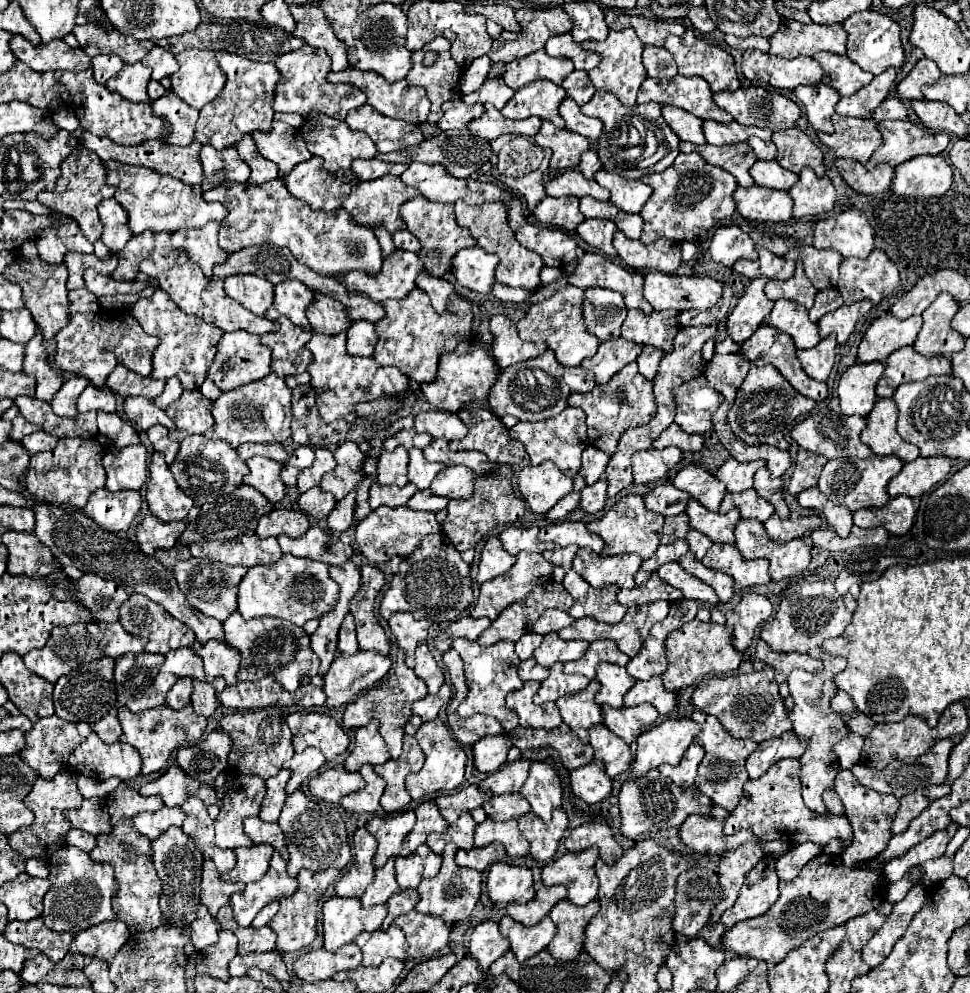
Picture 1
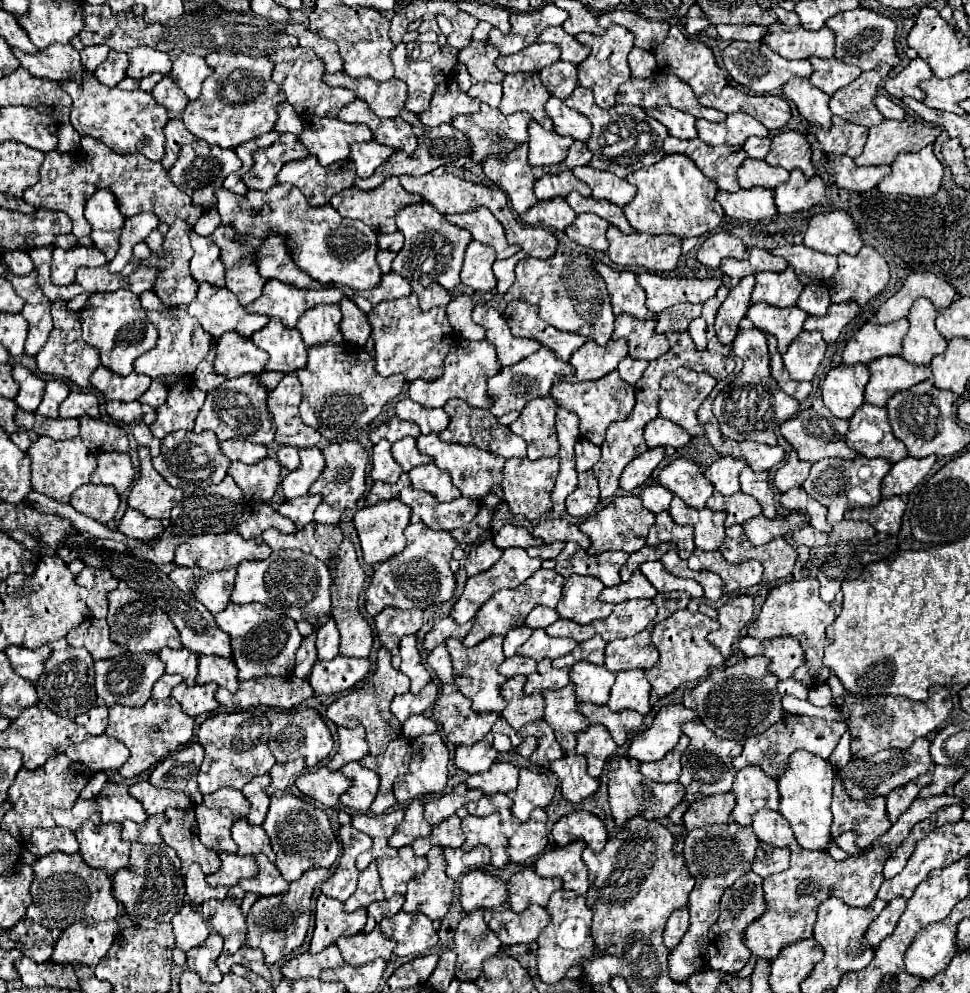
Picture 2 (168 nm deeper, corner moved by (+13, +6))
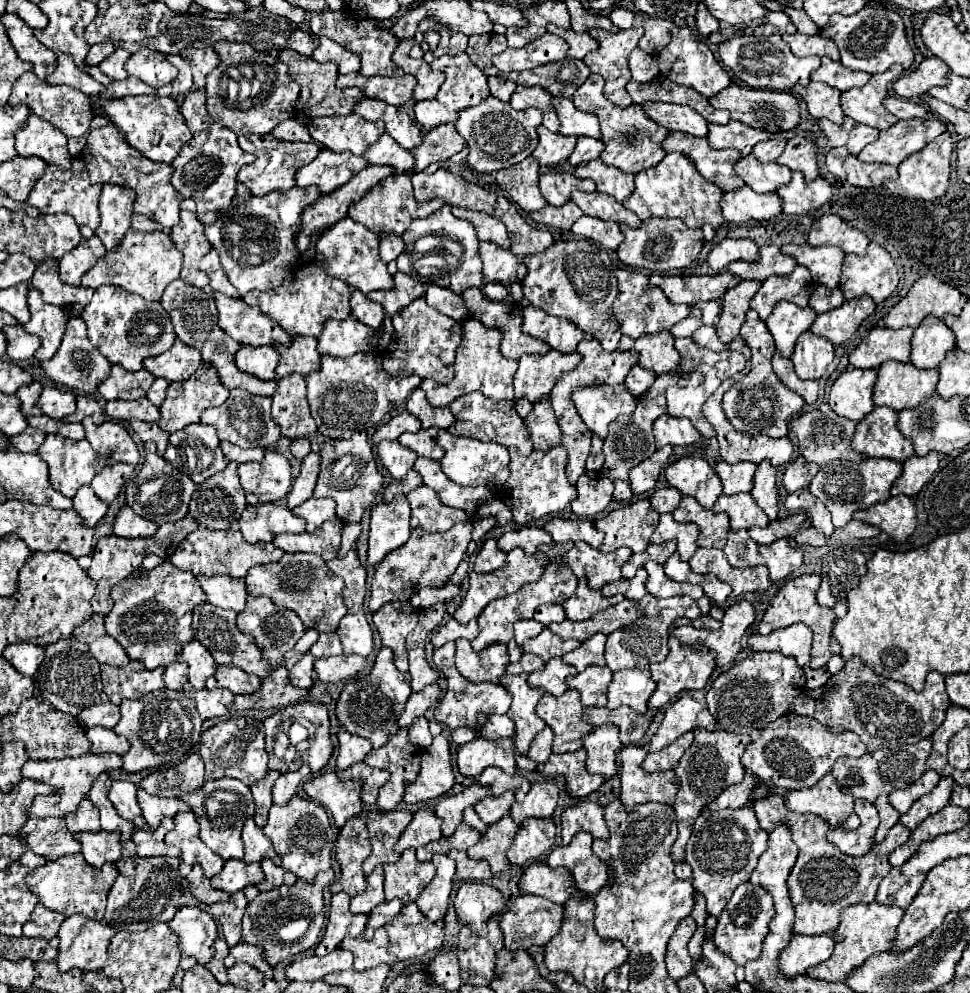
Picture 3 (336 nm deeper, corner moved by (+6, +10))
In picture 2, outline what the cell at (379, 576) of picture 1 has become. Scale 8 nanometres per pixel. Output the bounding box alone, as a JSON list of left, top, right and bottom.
[327,538,373,658]

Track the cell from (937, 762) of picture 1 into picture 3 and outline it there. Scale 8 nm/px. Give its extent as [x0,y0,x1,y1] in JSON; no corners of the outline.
[832,738,932,802]

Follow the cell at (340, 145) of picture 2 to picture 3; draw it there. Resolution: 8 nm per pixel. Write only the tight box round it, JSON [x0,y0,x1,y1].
[306,114,384,156]

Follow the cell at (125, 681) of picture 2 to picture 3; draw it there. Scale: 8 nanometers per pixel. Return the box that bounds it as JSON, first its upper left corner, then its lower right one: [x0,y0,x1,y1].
[102,660,166,704]

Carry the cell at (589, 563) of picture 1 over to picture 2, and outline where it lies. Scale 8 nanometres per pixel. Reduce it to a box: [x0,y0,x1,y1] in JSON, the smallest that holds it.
[555,542,627,586]

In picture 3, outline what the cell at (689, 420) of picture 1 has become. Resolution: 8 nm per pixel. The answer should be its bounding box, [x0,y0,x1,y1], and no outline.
[666,364,720,438]

